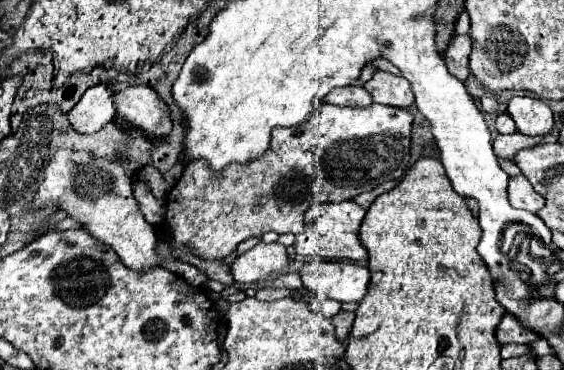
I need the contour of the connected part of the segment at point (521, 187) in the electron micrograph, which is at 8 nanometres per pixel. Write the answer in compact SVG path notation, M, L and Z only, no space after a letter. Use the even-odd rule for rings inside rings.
M517 174L513 178L509 178L509 202L515 208L523 208L529 212L539 212L545 204L543 196L539 196L533 186L529 184L529 180L523 174Z

